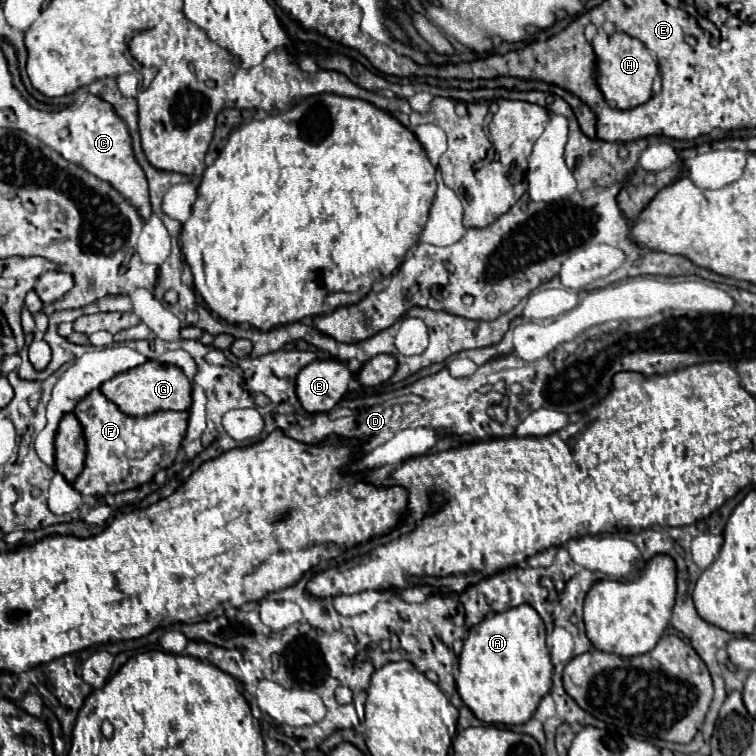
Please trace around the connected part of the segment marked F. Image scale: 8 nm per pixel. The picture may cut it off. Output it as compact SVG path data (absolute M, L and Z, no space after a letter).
M92 390L84 400L80 400L76 404L74 414L80 420L80 424L84 428L84 436L86 436L86 466L84 466L82 474L76 478L76 482L74 482L76 490L82 496L116 494L116 492L124 492L124 490L130 490L130 488L138 488L138 486L146 484L148 480L152 480L158 470L164 470L174 462L176 452L178 452L178 448L182 444L182 438L186 434L188 416L190 416L186 410L184 412L158 410L154 414L134 418L134 416L124 414L100 390Z

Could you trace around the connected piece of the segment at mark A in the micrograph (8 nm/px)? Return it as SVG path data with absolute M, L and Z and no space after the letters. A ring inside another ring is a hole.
M530 604L492 614L472 626L460 652L456 688L474 716L486 724L526 724L538 702L552 688L552 662L546 648L546 628Z

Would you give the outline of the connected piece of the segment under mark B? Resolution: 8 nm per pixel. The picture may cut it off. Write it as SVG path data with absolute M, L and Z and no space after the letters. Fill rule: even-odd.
M336 358L314 360L298 374L296 394L308 414L328 412L346 394L352 372Z

